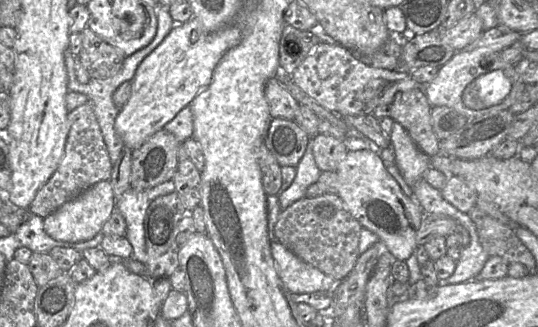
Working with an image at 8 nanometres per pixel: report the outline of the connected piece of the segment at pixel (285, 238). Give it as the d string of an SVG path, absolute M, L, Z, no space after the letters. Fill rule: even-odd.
M336 194L301 198L282 210L274 227L276 240L304 262L335 281L343 280L359 257L361 224L348 212Z

